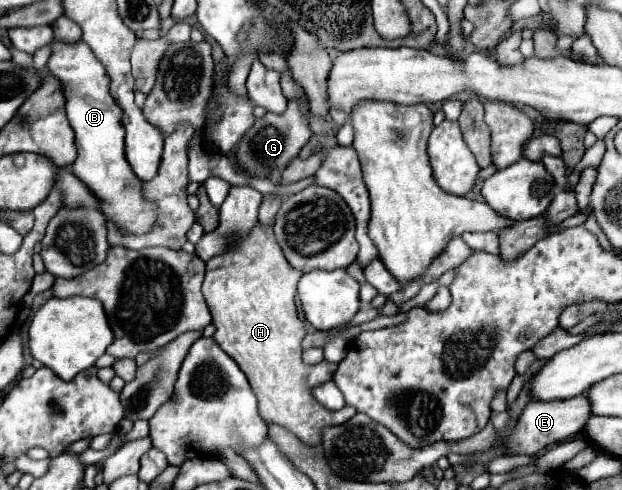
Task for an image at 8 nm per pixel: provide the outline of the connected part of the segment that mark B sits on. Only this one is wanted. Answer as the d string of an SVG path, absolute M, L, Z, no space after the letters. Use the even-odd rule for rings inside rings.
M53 43L53 55L47 63L47 71L57 77L65 87L67 117L75 131L77 159L71 165L91 193L99 199L107 219L111 219L121 231L129 235L147 233L157 219L157 205L143 197L143 181L131 171L125 159L125 127L121 123L121 109L109 95L109 77L93 55L89 45Z

